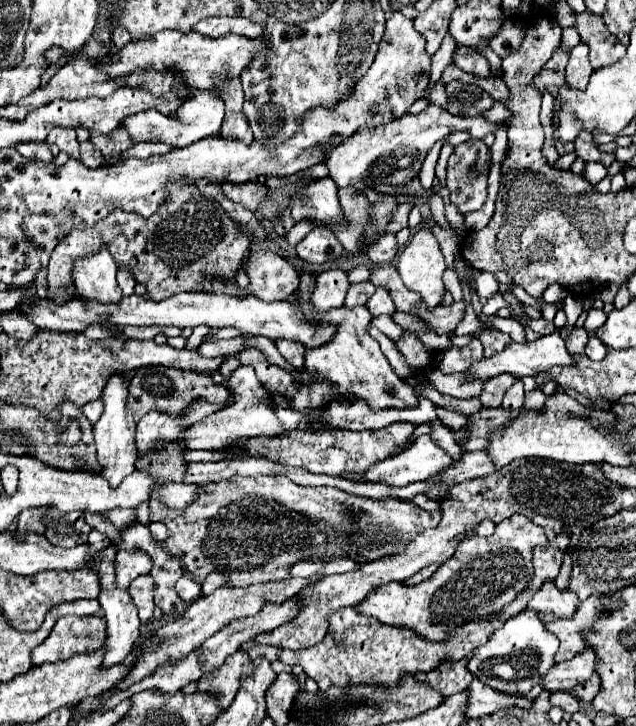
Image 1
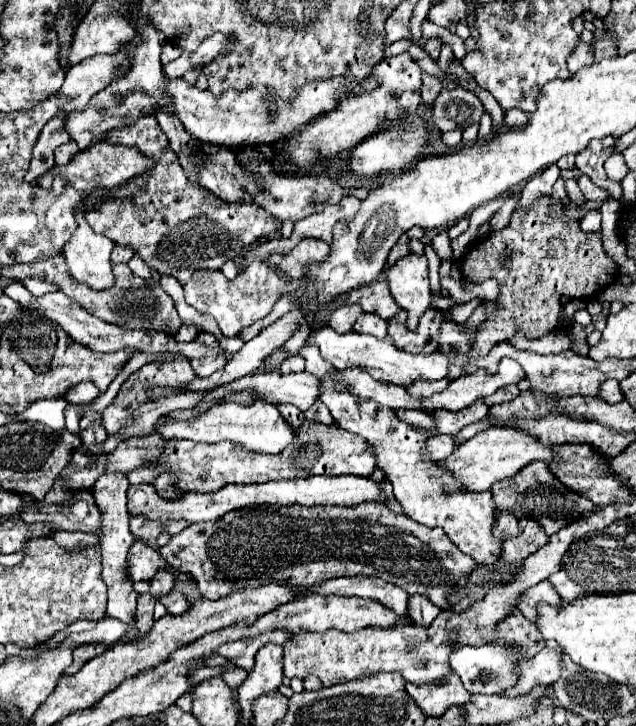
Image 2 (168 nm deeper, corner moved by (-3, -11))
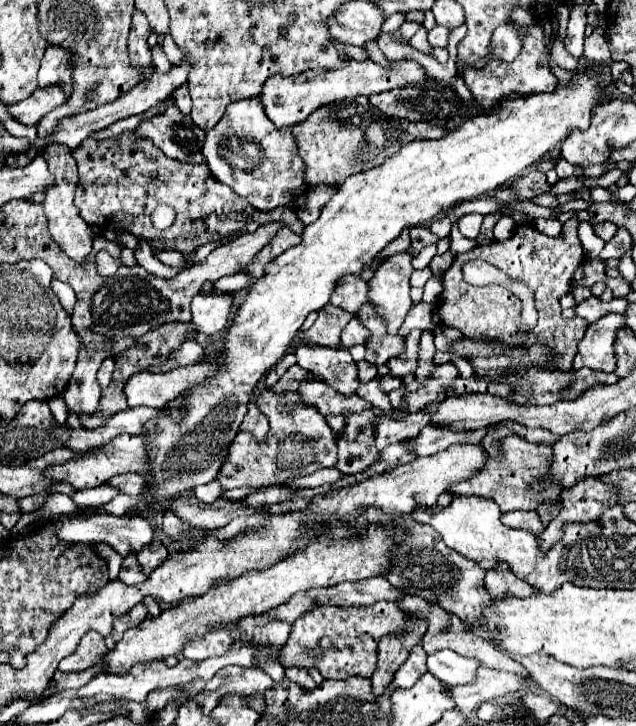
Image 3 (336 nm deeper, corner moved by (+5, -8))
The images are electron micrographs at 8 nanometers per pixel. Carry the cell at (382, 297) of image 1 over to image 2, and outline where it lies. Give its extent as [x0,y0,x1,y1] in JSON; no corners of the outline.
[354,314,388,338]

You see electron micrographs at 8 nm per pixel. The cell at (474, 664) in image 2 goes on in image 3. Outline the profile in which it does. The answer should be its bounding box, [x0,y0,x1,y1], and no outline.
[428,649,482,687]

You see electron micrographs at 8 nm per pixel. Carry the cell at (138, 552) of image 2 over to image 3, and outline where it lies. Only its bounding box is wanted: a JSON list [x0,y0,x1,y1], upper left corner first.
[136,541,168,575]

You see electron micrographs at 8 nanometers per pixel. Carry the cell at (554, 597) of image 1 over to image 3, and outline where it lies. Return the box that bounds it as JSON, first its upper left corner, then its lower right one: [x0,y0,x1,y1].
[484,565,534,599]

